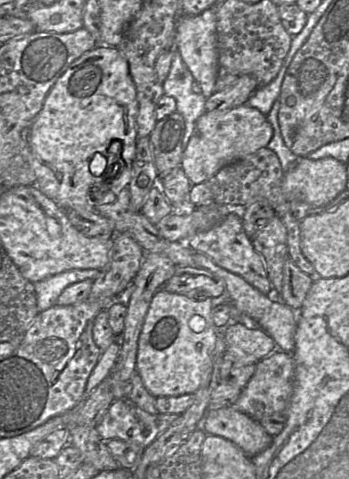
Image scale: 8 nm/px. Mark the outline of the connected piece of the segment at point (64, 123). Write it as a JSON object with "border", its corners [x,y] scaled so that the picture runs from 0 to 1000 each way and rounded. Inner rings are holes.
{"border":[[[284,92],[275,100],[246,109],[221,125],[206,129],[189,148],[163,165],[138,198],[132,200],[123,223],[100,251],[95,253],[80,273],[80,313],[89,328],[89,347],[100,363],[100,388],[129,409],[152,418],[175,434],[209,434],[218,438],[269,438],[269,422],[275,413],[309,415],[330,411],[355,392],[367,390],[378,374],[381,338],[390,328],[390,305],[393,305],[393,238],[395,238],[395,211],[393,192],[384,169],[372,154],[370,136],[361,121],[338,104],[335,98],[315,98],[301,92]],[[275,322],[289,322],[295,330],[309,330],[309,324],[335,324],[332,347],[307,344],[298,355],[301,363],[275,367],[261,359],[264,336]]]}

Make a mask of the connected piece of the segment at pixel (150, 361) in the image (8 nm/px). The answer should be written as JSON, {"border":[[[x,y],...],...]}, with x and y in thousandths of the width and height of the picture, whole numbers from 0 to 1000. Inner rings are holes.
{"border":[[[458,601],[438,618],[395,710],[390,775],[413,806],[444,831],[556,823],[590,804],[607,777],[607,745],[622,710],[622,685],[607,662],[607,624],[564,628]]]}

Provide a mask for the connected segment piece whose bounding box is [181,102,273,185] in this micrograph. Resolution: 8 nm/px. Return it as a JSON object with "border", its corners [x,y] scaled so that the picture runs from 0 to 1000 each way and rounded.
{"border":[[[699,219],[636,232],[587,232],[564,251],[556,278],[527,309],[519,349],[556,384],[590,382],[650,342],[765,307],[782,269],[765,242],[739,228]]]}

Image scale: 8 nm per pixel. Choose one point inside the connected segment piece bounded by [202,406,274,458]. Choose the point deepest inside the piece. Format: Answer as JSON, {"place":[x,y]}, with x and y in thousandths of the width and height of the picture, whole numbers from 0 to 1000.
{"place":[650,881]}

